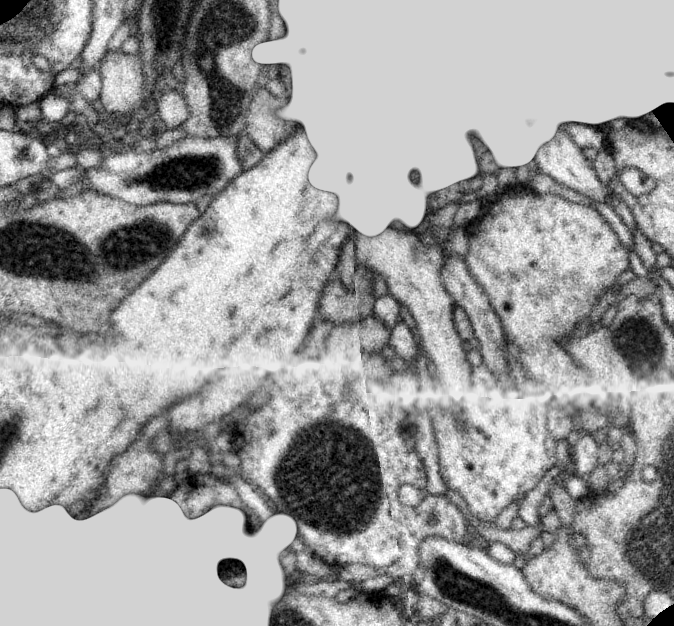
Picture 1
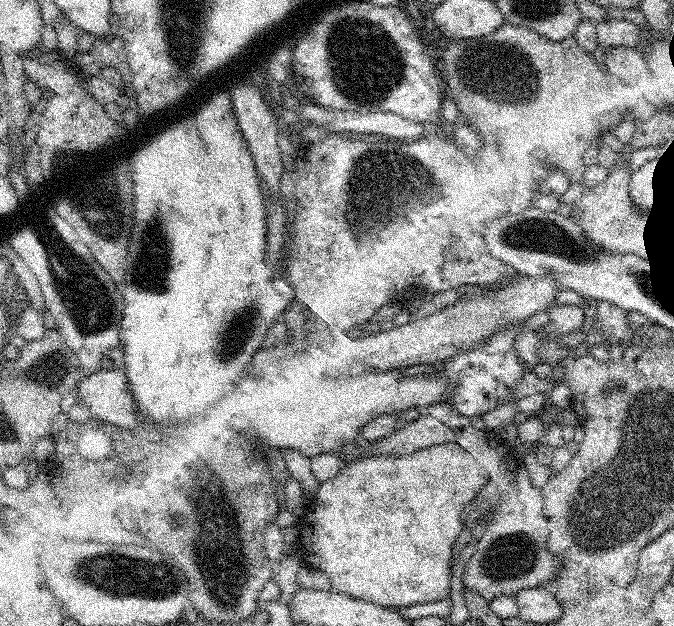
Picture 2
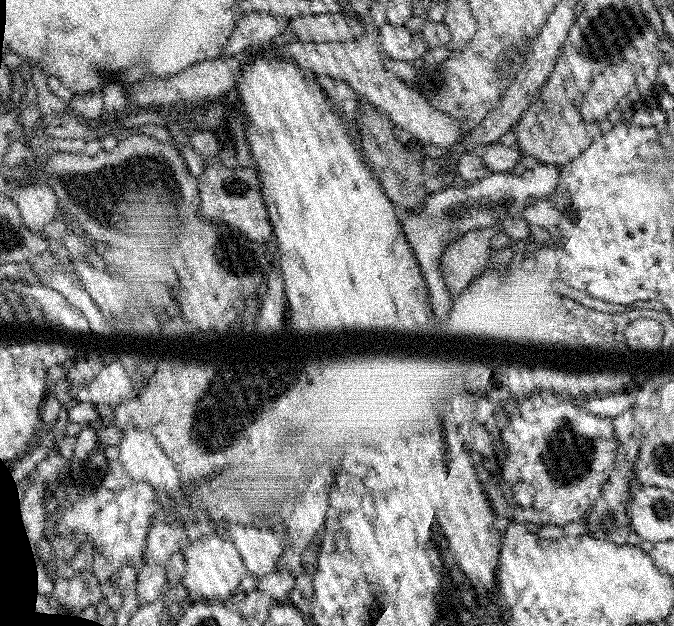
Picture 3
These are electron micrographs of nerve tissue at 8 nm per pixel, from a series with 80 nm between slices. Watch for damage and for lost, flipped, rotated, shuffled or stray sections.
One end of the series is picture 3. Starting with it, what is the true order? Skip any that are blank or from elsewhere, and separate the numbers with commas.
3, 1, 2

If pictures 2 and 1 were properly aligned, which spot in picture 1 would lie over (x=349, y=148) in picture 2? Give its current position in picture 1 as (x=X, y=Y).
(x=259, y=481)

